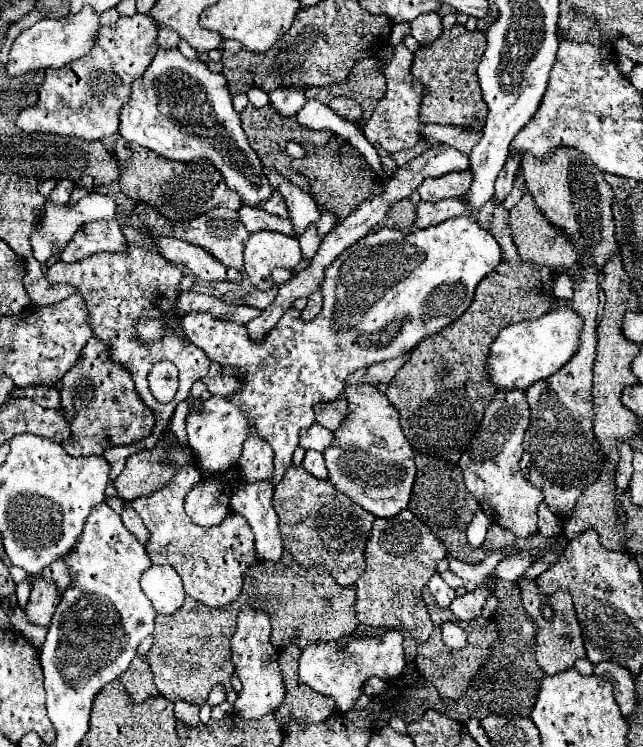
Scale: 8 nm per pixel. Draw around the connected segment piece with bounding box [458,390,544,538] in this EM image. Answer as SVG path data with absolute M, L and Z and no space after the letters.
M498 390L484 410L476 436L470 440L468 450L458 460L468 492L476 498L486 516L518 538L526 538L536 532L536 508L544 500L544 494L532 486L520 470L522 438L528 428L528 418L530 410L524 390Z

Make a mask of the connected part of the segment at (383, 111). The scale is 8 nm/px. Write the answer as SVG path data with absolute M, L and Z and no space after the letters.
M392 46L392 60L384 60L382 56L378 56L378 60L382 62L382 74L386 76L386 94L384 98L378 102L374 114L368 118L366 126L364 126L364 136L374 144L378 142L386 152L398 152L398 150L406 150L406 148L414 148L416 140L418 140L418 126L420 126L420 102L422 102L422 94L424 94L424 86L420 82L416 82L410 74L410 66L412 66L412 52L404 46Z

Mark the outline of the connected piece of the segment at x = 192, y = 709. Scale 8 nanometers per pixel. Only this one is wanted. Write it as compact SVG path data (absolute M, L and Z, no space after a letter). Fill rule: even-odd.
M176 702L174 704L174 714L176 714L176 722L182 726L198 726L198 712L200 706L196 704L188 704L188 702Z

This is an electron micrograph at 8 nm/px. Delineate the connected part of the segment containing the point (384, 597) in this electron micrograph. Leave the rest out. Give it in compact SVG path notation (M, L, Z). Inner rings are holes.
M410 510L396 518L376 518L364 548L366 570L356 580L356 604L384 604L384 624L402 624L412 638L428 640L432 632L430 614L420 600L426 582L436 574L436 562L446 556L446 546ZM424 634L424 638L420 638Z

